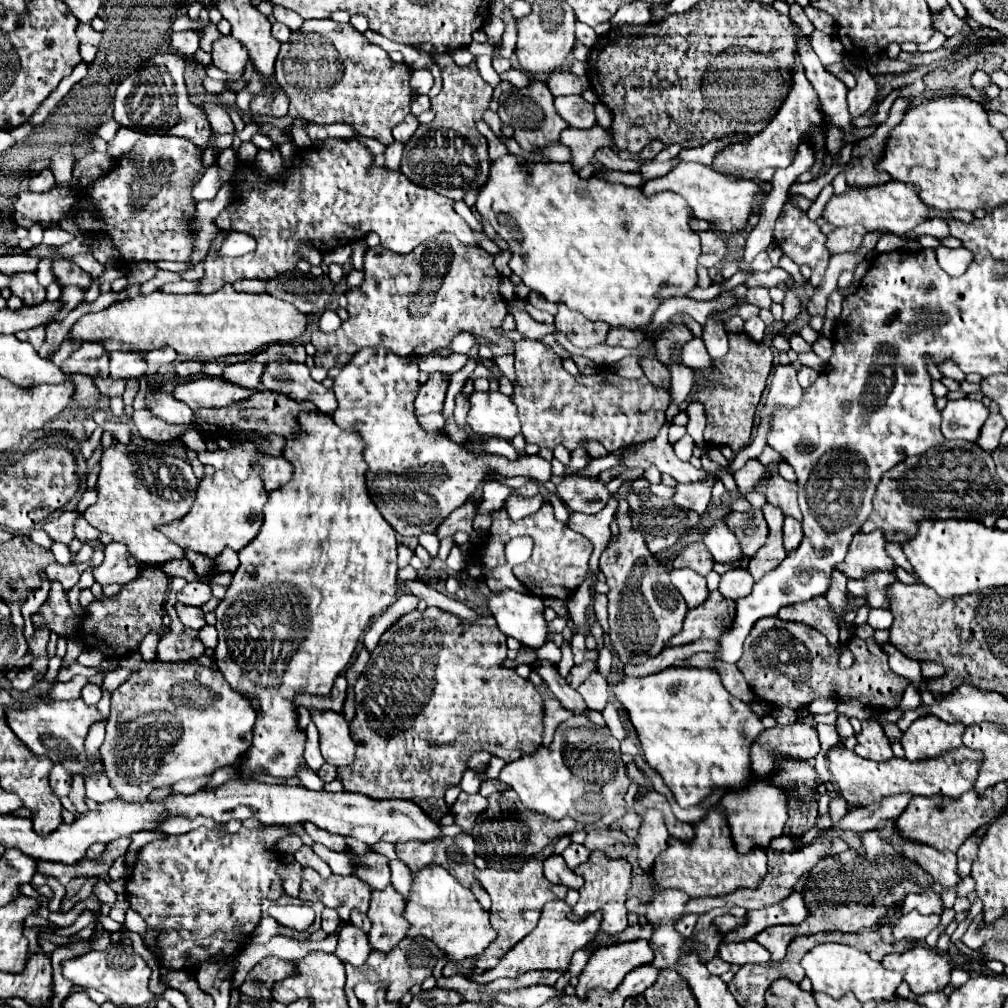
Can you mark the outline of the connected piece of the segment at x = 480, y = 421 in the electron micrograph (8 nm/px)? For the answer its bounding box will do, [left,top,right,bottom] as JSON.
[467,392,521,440]

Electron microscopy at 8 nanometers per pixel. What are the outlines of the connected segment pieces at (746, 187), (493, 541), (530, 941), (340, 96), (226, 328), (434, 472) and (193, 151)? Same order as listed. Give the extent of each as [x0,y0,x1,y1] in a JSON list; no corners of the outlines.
[[641,162,755,234],[473,502,593,598],[471,900,601,984],[275,20,413,146],[71,286,309,362],[331,348,551,536],[73,134,203,262]]

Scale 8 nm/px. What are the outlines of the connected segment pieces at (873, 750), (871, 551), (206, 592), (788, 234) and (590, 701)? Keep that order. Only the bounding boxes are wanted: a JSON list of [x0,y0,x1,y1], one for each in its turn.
[[855,720,893,762],[835,532,895,580],[179,582,211,606],[775,202,830,288],[577,672,609,712]]

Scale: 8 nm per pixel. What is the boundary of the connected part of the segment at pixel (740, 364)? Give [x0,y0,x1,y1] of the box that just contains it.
[691,334,773,452]

